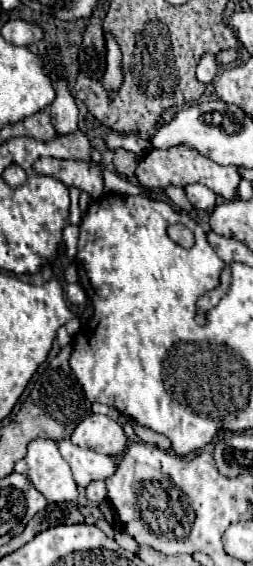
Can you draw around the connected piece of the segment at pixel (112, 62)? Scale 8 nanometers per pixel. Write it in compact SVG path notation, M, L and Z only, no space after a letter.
M107 33L107 71L103 75L103 85L107 89L119 89L123 83L123 71L121 71L121 51L119 45L115 45L115 39Z

